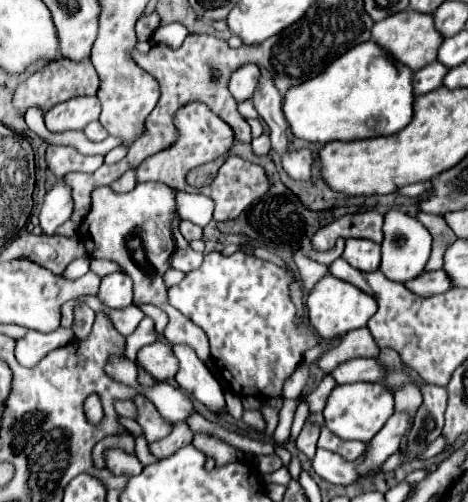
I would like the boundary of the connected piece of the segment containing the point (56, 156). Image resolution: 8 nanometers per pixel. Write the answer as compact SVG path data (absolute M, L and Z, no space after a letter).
M49 145L45 161L55 177L65 177L71 171L85 171L85 173L95 171L97 167L103 165L103 155L81 155L75 147Z

